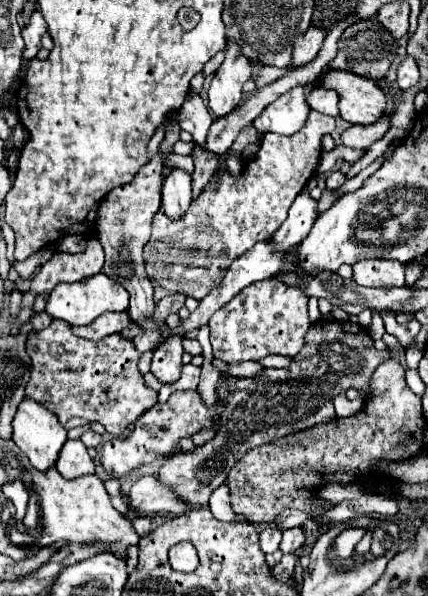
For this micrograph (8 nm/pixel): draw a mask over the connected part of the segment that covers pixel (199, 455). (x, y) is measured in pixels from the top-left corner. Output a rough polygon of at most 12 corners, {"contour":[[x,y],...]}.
{"contour":[[311,324],[291,366],[233,380],[215,438],[163,462],[187,508],[245,452],[367,400],[389,358],[359,324]]}

